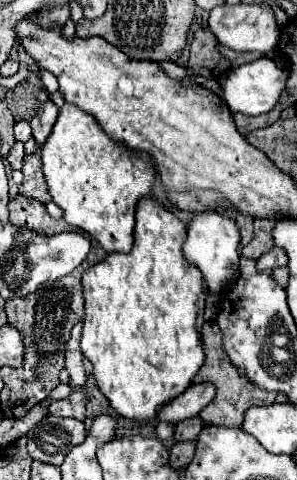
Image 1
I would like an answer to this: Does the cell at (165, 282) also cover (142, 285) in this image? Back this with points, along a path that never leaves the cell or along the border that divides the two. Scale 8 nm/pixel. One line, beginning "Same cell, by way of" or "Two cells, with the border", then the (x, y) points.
Same cell, by way of (159, 292)

